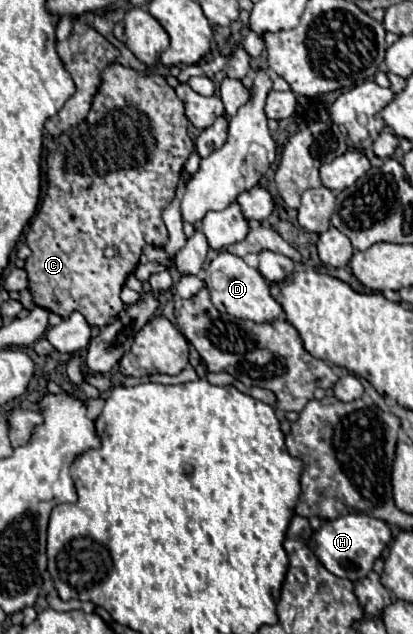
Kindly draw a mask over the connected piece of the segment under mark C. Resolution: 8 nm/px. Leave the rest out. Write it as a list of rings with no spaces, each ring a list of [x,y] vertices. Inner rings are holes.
[[[120,62],[102,70],[90,114],[82,124],[62,134],[56,148],[46,158],[46,198],[26,230],[26,244],[32,250],[32,256],[26,260],[24,270],[28,272],[30,292],[38,306],[60,314],[62,318],[68,318],[72,312],[82,312],[90,326],[98,328],[104,328],[118,316],[118,312],[122,312],[124,302],[120,300],[120,290],[128,274],[136,270],[146,240],[148,246],[156,248],[166,246],[168,242],[162,212],[174,200],[182,166],[194,152],[188,126],[190,120],[184,114],[182,100],[162,76],[142,76]],[[64,186],[70,186],[70,192],[60,190]],[[106,246],[114,246],[118,250],[114,258],[104,256]]]

